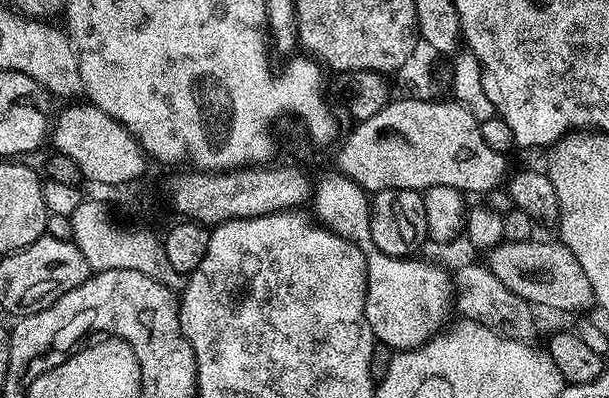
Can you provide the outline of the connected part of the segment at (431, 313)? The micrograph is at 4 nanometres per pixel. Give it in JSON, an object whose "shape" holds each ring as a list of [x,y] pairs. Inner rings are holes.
{"shape":[[[384,252],[374,255],[374,259],[366,259],[364,317],[381,346],[395,352],[418,347],[447,322],[446,310],[451,307],[452,285],[440,268],[421,263],[418,257],[401,259]]]}

